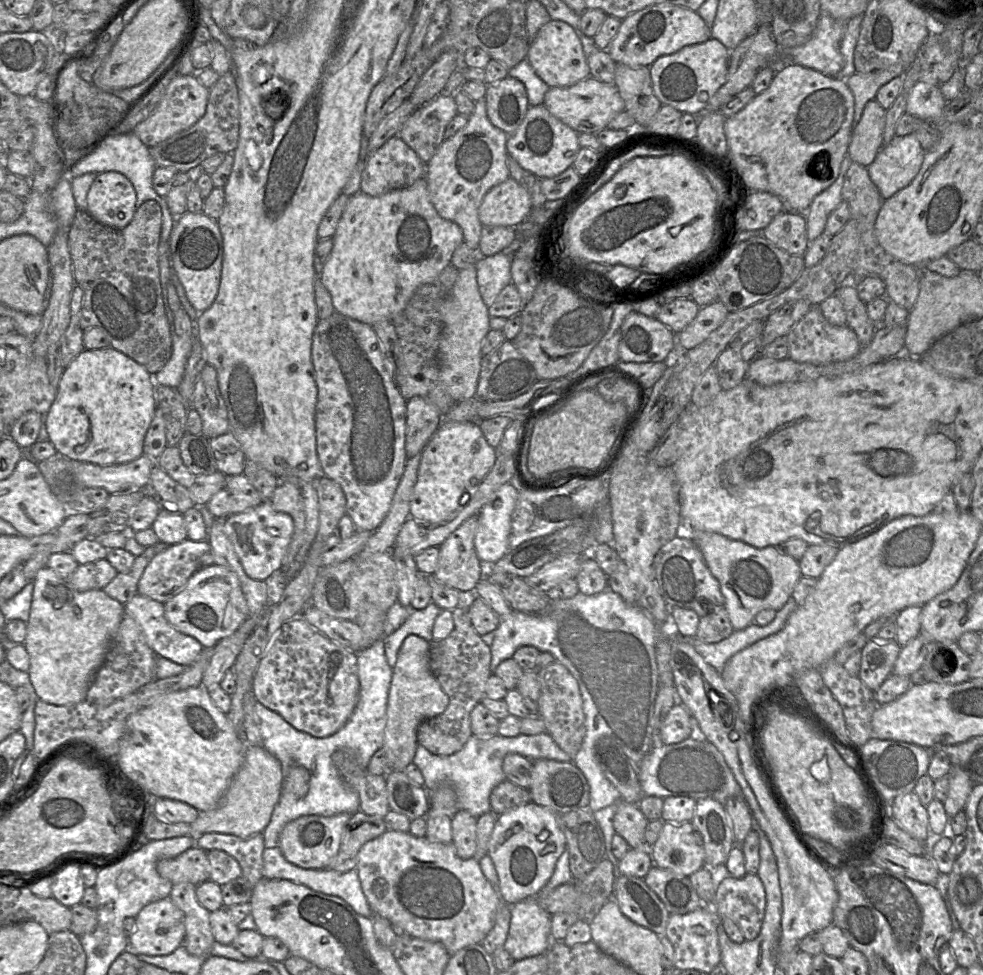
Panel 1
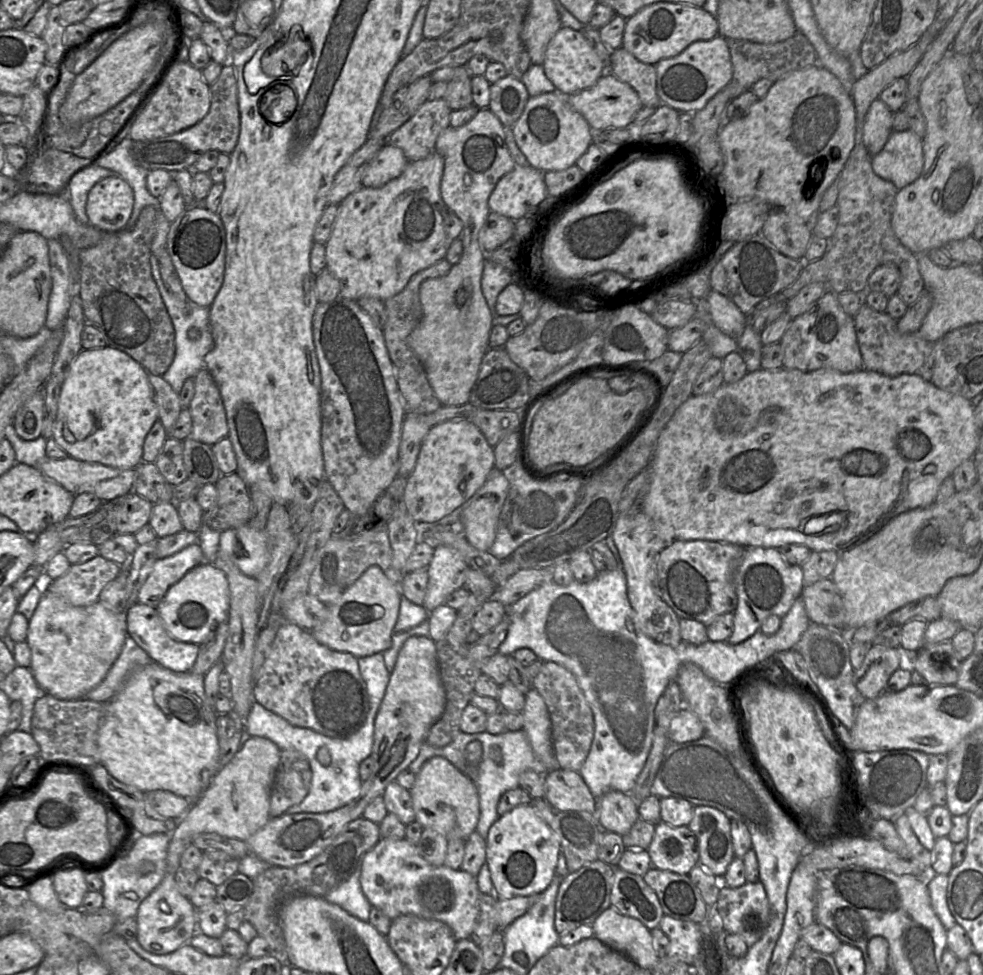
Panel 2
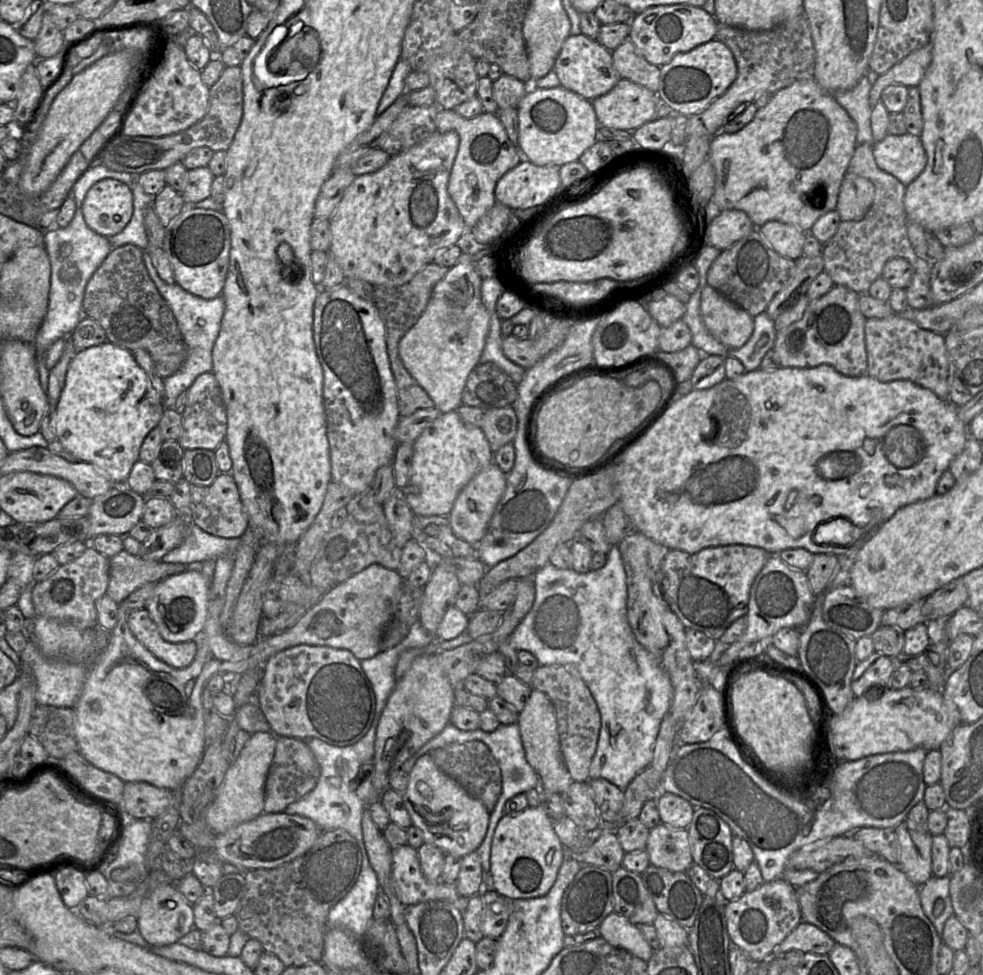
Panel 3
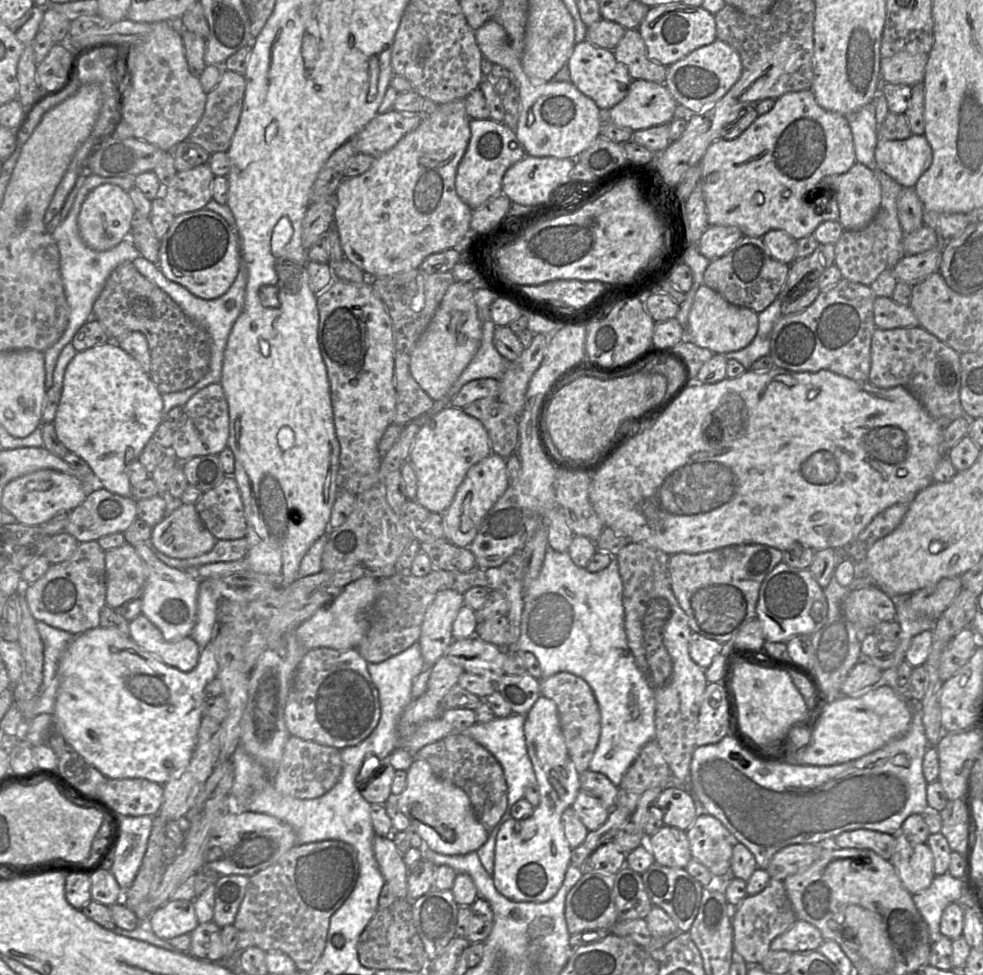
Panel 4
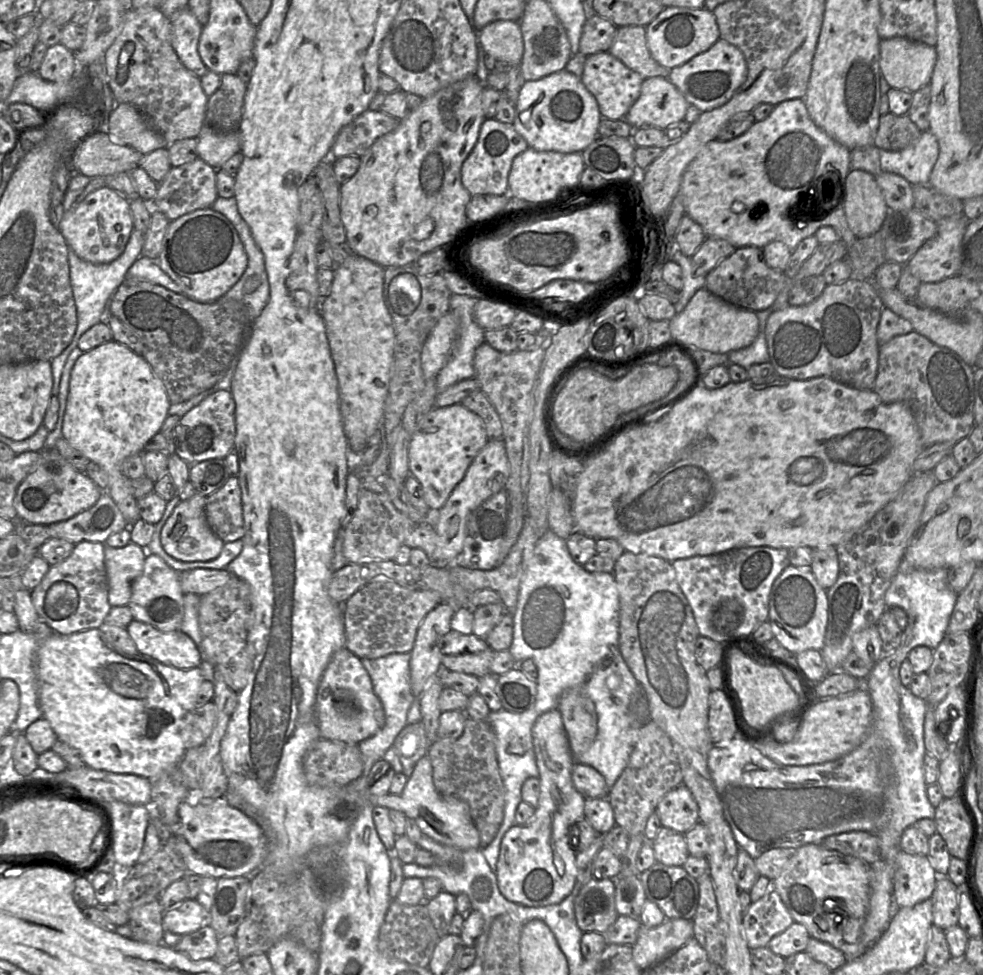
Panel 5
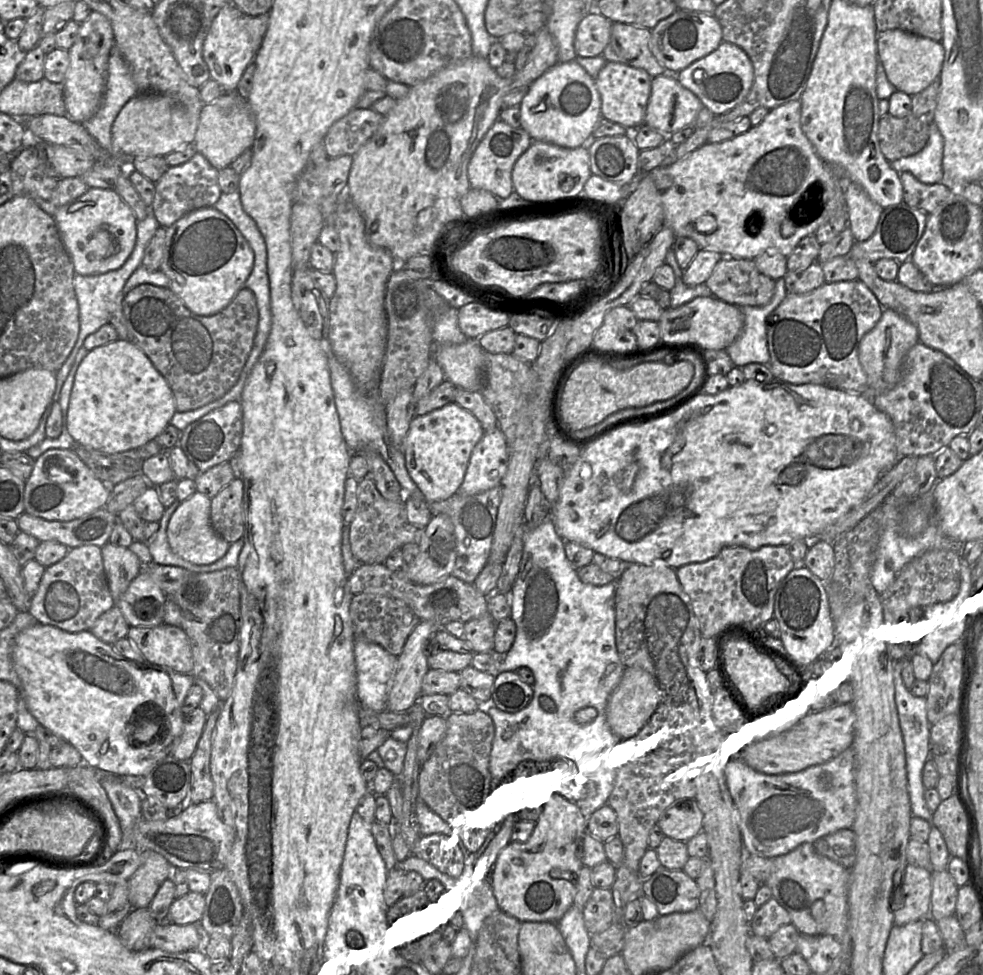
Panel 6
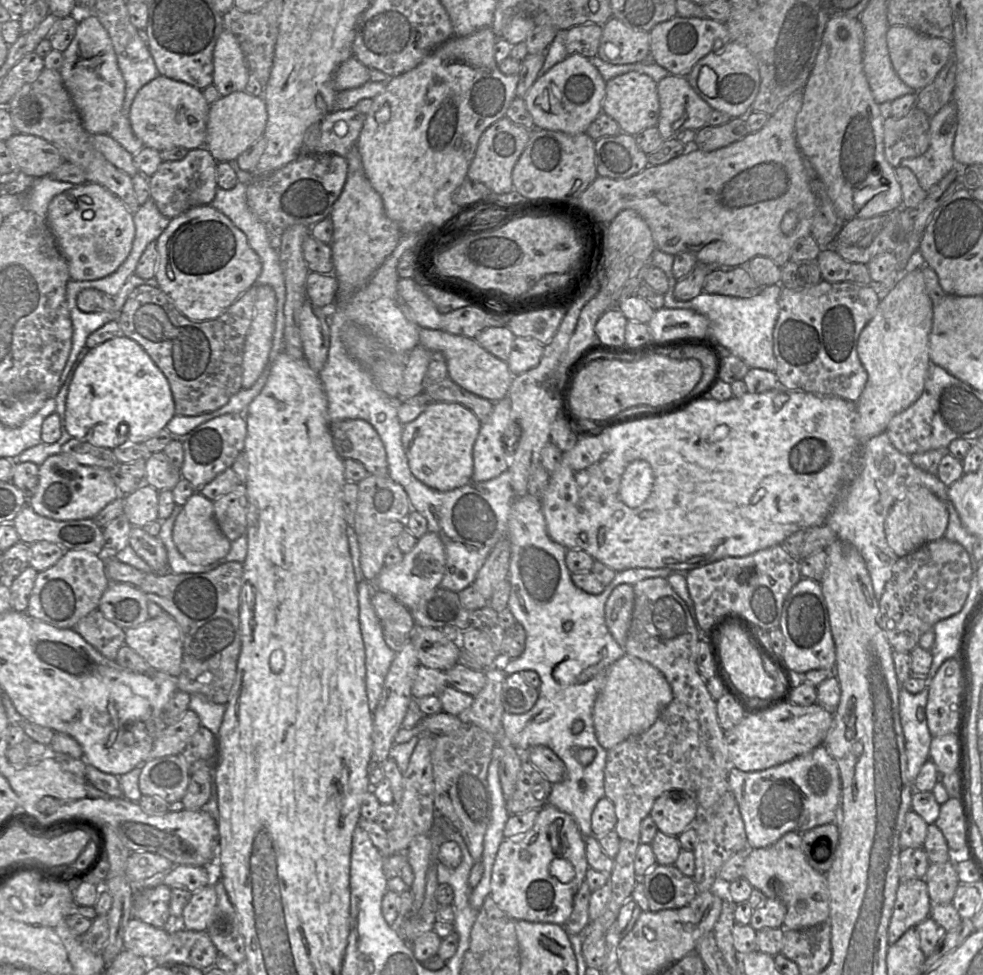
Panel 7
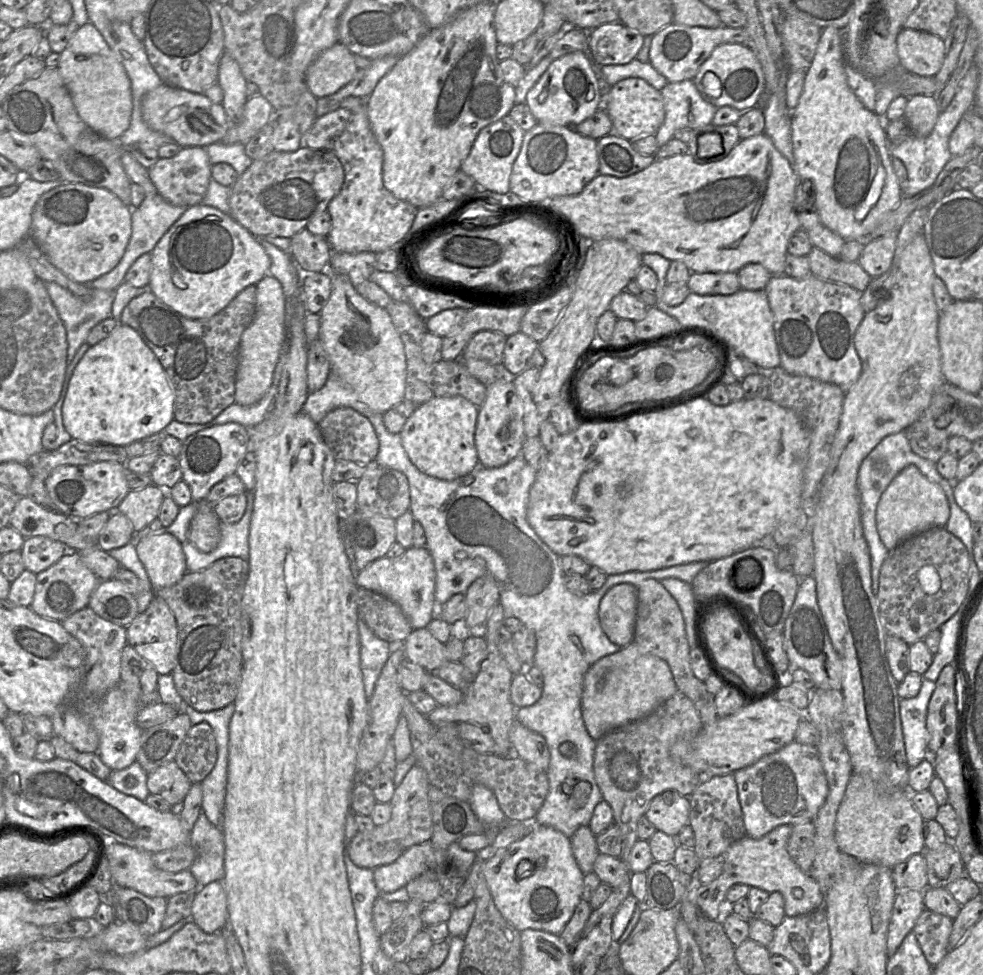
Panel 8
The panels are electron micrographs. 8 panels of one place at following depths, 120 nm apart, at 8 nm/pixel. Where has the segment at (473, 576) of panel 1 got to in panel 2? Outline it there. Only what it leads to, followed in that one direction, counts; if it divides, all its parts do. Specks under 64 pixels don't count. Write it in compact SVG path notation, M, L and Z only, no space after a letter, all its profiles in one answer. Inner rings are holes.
M437 546L427 567L428 585L422 606L431 613L444 605L451 593L464 587L468 568L454 549Z

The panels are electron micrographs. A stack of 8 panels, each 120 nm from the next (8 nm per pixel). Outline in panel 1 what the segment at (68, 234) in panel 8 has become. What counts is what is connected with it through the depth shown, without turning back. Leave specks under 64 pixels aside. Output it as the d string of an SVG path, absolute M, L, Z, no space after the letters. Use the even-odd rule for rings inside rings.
M97 174L87 194L86 211L99 223L115 229L126 227L136 211L136 192L123 174Z

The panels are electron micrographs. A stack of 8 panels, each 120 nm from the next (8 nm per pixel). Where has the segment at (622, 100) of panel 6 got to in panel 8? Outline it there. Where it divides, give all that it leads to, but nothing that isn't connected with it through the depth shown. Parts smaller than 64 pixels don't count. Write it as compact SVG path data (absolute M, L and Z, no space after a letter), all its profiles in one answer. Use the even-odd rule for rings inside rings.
M627 78L604 90L604 110L612 120L614 133L633 140L642 135L656 135L665 120L661 92L641 78Z

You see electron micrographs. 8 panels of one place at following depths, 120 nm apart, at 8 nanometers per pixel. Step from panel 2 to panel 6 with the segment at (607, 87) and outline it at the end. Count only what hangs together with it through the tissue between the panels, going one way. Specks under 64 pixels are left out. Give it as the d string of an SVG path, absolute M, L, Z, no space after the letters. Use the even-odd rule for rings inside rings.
M664 74L653 77L644 125L669 137L687 126L693 126L699 111L703 107L699 98L678 82L676 74Z

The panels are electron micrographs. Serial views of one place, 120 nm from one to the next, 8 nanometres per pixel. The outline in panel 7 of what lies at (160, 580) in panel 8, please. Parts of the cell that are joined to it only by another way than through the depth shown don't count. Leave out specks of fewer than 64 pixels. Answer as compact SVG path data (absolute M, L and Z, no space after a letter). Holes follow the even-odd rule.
M132 526L129 534L129 545L150 566L152 572L167 572L167 550L158 537L149 535L142 527Z

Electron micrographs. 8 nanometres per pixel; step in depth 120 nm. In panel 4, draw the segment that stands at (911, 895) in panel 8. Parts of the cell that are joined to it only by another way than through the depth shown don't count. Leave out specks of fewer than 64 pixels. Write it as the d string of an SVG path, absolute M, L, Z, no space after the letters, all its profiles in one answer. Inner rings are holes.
M902 833L895 836L895 847L889 859L896 873L912 895L928 888L935 877L934 857L927 843L913 843Z

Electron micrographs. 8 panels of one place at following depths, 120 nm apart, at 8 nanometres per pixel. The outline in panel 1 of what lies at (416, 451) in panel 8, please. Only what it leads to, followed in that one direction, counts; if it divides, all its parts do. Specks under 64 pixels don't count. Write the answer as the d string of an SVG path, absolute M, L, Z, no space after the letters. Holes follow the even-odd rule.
M444 421L420 453L417 481L410 502L410 517L417 523L427 521L433 524L452 520L471 500L479 485L493 467L497 450L491 447L483 435L478 421Z

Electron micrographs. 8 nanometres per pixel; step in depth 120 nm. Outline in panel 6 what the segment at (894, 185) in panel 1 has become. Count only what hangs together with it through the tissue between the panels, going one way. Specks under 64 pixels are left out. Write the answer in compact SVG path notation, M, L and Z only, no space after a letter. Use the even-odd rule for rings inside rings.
M933 121L929 125L929 140L921 151L889 163L898 173L910 172L922 183L940 183L944 180L943 150L944 139Z

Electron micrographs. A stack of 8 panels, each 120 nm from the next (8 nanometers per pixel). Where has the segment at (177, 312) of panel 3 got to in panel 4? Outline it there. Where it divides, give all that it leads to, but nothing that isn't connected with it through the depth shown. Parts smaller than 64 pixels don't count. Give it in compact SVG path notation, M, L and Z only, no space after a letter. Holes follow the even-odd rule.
M140 254L133 260L133 264L143 276L145 276L148 280L155 283L159 288L161 288L164 292L166 292L180 306L183 312L191 320L193 320L198 325L203 327L208 332L211 339L211 361L209 371L207 372L207 374L189 389L186 389L184 391L166 393L162 395L163 413L164 413L163 421L165 421L165 415L167 415L172 408L176 406L184 407L184 405L188 402L188 400L202 388L210 384L220 383L222 376L224 351L226 348L227 340L235 321L241 314L244 307L245 290L248 276L247 268L242 263L241 259L241 266L239 273L235 281L229 288L229 290L225 294L216 299L207 300L193 295L184 286L172 280L169 280L161 272L157 264L152 263L151 261L147 260Z

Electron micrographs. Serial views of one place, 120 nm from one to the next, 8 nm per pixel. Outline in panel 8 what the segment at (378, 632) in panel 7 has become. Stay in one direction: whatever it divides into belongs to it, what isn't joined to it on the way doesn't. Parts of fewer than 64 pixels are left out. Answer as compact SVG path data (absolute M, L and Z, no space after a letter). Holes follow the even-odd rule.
M358 619L360 666L365 694L372 697L376 682L390 656L389 643L378 638L362 619Z

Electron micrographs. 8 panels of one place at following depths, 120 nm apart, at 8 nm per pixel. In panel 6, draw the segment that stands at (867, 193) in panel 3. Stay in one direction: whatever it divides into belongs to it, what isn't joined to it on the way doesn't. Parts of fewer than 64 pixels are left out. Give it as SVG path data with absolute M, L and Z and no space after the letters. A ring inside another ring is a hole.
M846 182L845 201L848 227L856 242L868 240L875 232L883 208L856 183Z

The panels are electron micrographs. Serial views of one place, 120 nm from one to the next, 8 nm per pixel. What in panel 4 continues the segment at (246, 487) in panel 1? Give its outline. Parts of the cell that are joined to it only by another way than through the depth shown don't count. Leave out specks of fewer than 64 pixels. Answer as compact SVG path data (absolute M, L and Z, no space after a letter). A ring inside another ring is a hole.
M226 475L220 484L204 492L195 507L216 539L237 540L246 536L243 502L233 475Z

